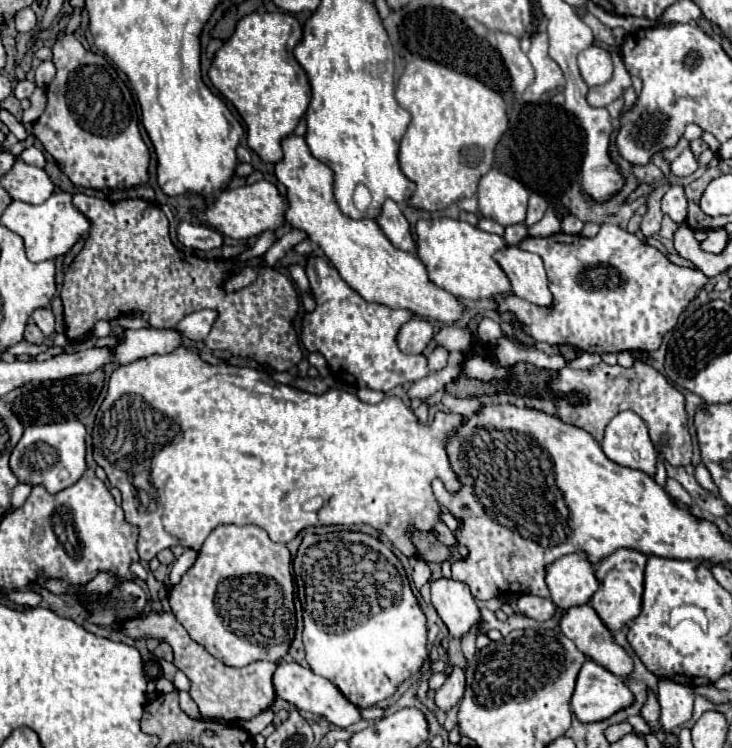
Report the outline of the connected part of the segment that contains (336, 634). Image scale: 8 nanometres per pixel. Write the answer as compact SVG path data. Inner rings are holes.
M331 532L303 536L293 560L293 574L303 582L303 644L309 668L329 680L355 706L367 708L389 698L395 688L419 672L427 652L427 624L417 598L409 588L407 574L397 556L377 538L363 532Z

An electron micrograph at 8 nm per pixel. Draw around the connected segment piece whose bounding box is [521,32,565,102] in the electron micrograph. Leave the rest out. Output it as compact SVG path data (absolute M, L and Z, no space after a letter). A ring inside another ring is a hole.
M537 32L531 36L531 50L529 50L529 62L535 70L535 80L525 88L521 94L521 100L525 102L537 102L541 94L559 90L565 86L565 76L557 62L553 62L547 54L547 34Z

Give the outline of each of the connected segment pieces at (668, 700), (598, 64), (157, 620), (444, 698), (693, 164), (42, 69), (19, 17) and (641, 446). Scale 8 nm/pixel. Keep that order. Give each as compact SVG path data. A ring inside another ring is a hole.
M659 682L659 704L661 704L661 726L665 732L685 724L693 714L695 690L677 682Z
M589 46L579 54L579 70L587 86L607 84L613 76L613 62L607 50L599 46Z
M153 610L149 614L141 614L137 618L127 618L119 624L119 632L133 638L133 640L155 638L159 642L167 642L173 648L175 666L187 674L187 678L191 682L189 694L195 700L195 704L205 720L219 720L219 722L249 720L255 714L259 714L261 710L269 708L271 702L275 700L271 676L273 676L277 666L273 662L259 660L259 662L251 662L243 668L227 666L221 660L213 658L199 642L191 640L191 636L177 622L173 612L155 612Z
M453 668L445 684L435 692L437 708L443 712L449 712L461 700L463 692L465 692L465 672L461 668Z
M687 148L687 150L683 150L679 154L677 160L671 162L671 168L669 170L671 170L673 176L689 176L689 174L693 174L697 170L697 160L693 158L691 150Z
M41 62L39 64L39 68L35 70L35 82L37 82L37 86L39 88L43 88L43 86L47 86L51 80L53 80L53 76L55 76L55 66L53 66L53 62Z
M25 8L21 12L15 14L15 26L17 26L17 32L25 34L25 32L31 32L35 26L37 26L37 18L35 18L35 12L31 8Z
M621 412L607 424L601 448L609 460L621 466L641 470L651 478L657 474L657 454L645 422L635 412Z

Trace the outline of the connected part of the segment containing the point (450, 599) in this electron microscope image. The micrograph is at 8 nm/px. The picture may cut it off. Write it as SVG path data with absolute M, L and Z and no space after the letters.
M445 576L433 580L431 600L437 614L455 638L461 638L475 622L479 622L479 608L465 582L455 582L453 578Z

